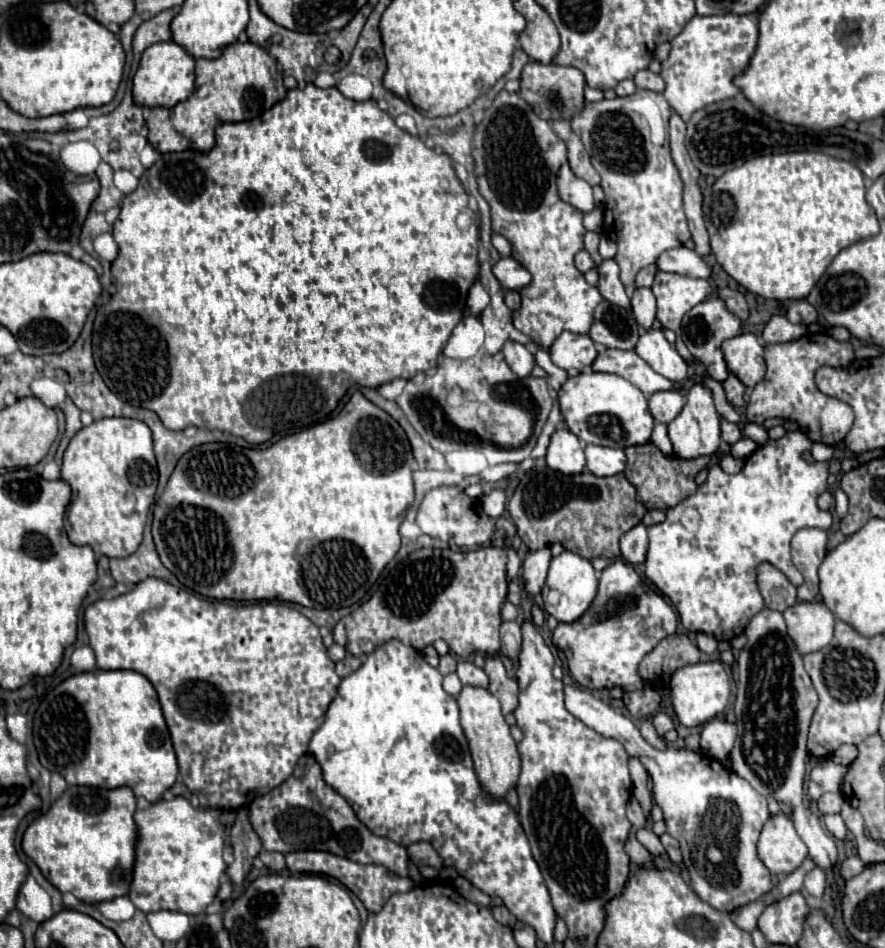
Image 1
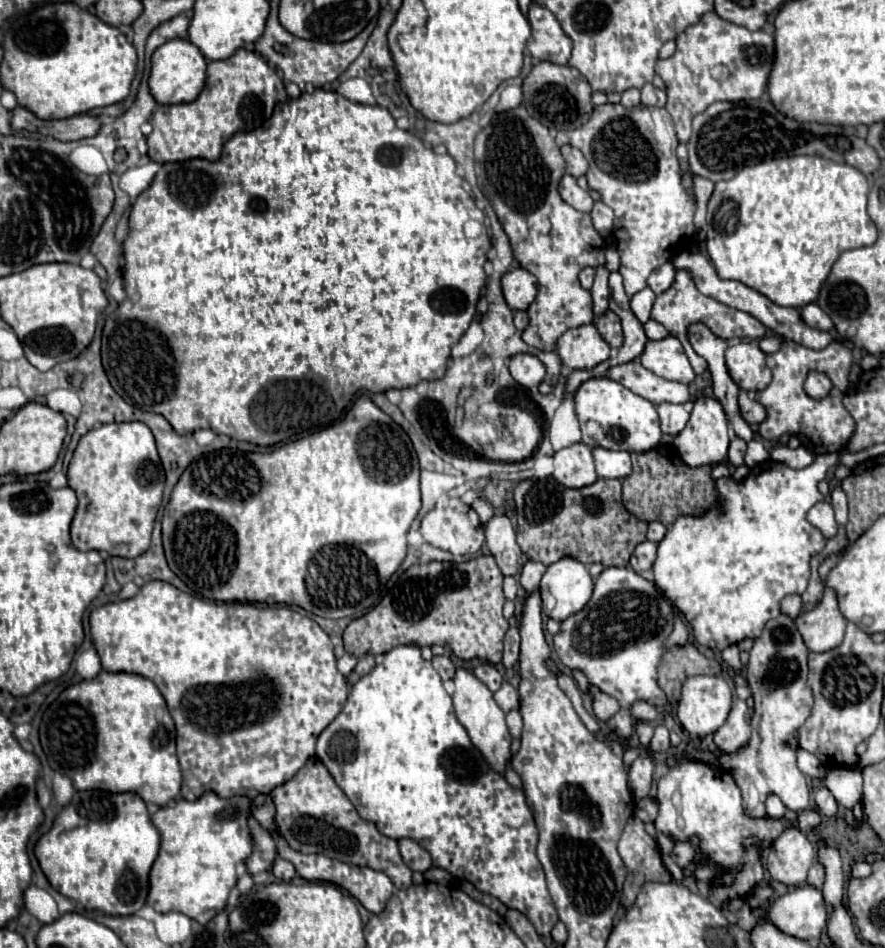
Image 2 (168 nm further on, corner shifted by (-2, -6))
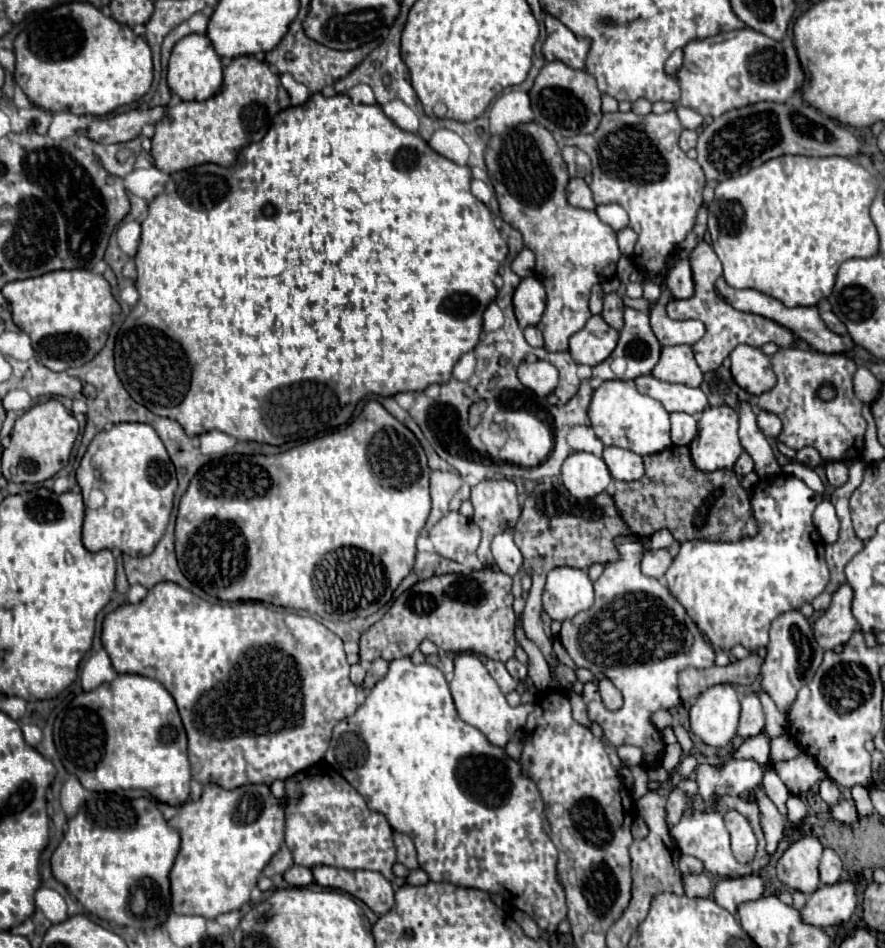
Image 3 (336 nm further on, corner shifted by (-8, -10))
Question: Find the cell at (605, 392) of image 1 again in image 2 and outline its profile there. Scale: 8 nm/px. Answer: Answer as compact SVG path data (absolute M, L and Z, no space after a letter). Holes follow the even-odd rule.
M596 377L580 385L576 391L576 413L580 419L582 441L590 447L640 453L654 449L662 441L656 405L608 377ZM588 423L594 423L596 431L586 431Z

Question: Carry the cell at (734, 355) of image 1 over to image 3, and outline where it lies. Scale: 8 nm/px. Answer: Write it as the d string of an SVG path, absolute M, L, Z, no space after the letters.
M738 345L730 353L734 381L750 395L762 395L776 385L770 357L762 349L750 345Z

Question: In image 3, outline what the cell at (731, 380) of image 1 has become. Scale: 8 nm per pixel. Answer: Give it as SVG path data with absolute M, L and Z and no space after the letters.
M760 411L756 419L758 419L760 431L762 431L766 437L778 437L778 433L780 433L780 429L782 429L782 423L780 423L780 419L778 419L776 415L772 415L772 413L768 413L768 411Z

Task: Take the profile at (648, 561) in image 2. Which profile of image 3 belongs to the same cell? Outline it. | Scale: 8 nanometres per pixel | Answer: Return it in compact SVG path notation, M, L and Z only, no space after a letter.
M648 549L642 557L642 573L648 575L648 577L654 577L654 579L660 579L668 565L672 563L672 555L666 551L666 549Z

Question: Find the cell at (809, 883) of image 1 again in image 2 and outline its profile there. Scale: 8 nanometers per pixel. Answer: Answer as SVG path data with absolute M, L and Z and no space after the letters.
M816 861L812 867L810 867L810 871L808 871L808 885L812 885L812 887L822 887L822 883L824 883L824 877L826 877L826 873L824 873L824 865L820 863L820 861Z

